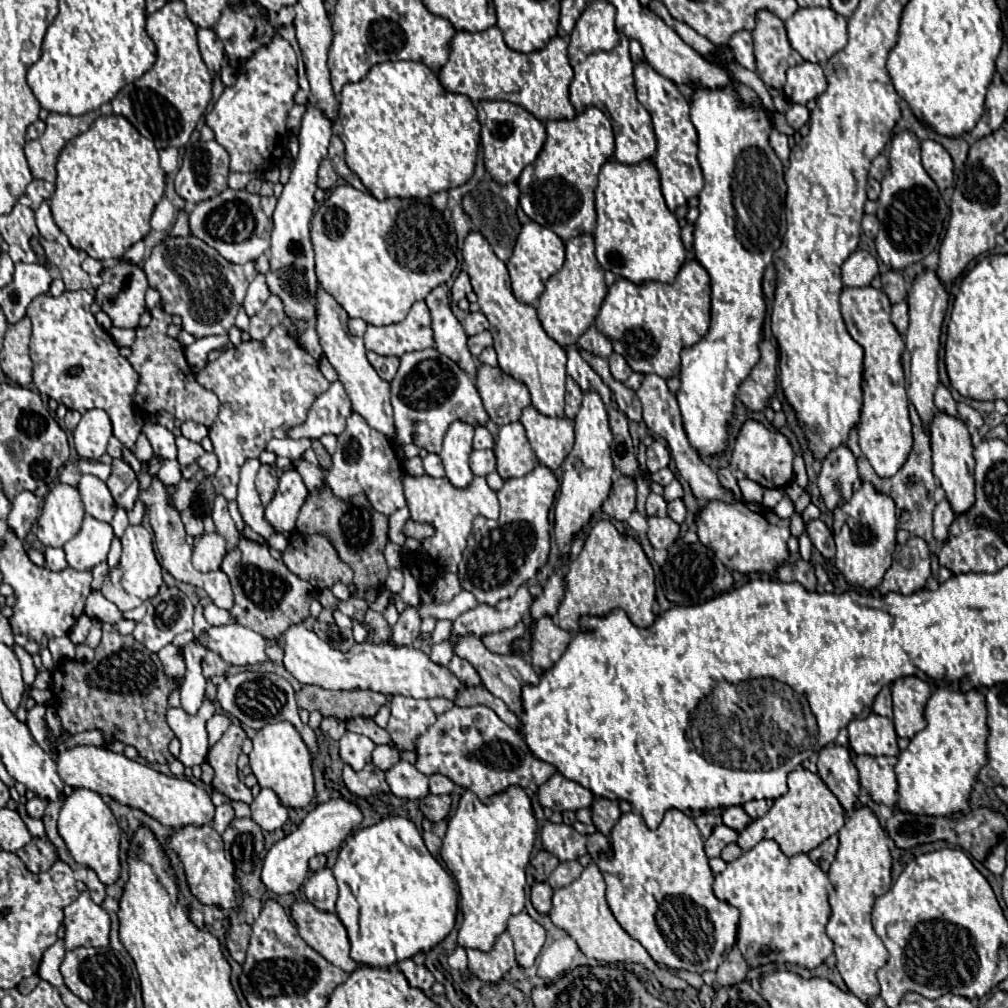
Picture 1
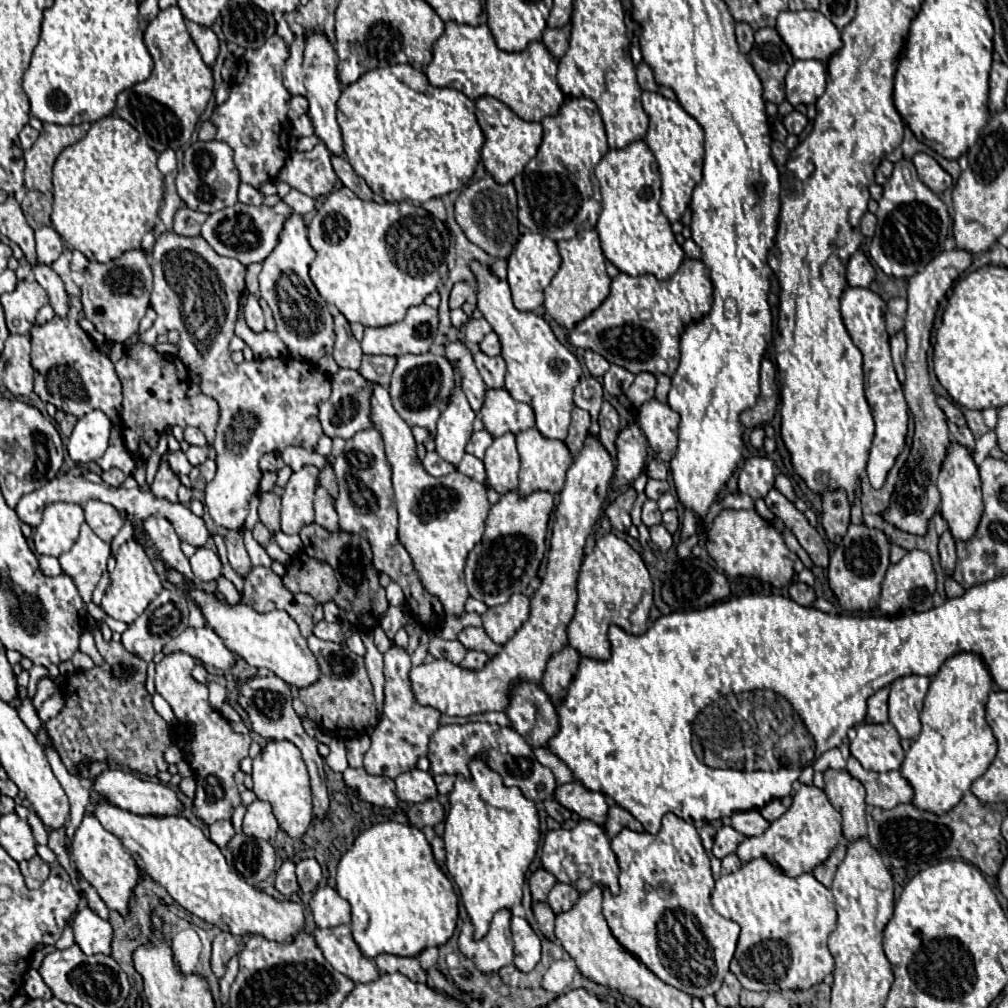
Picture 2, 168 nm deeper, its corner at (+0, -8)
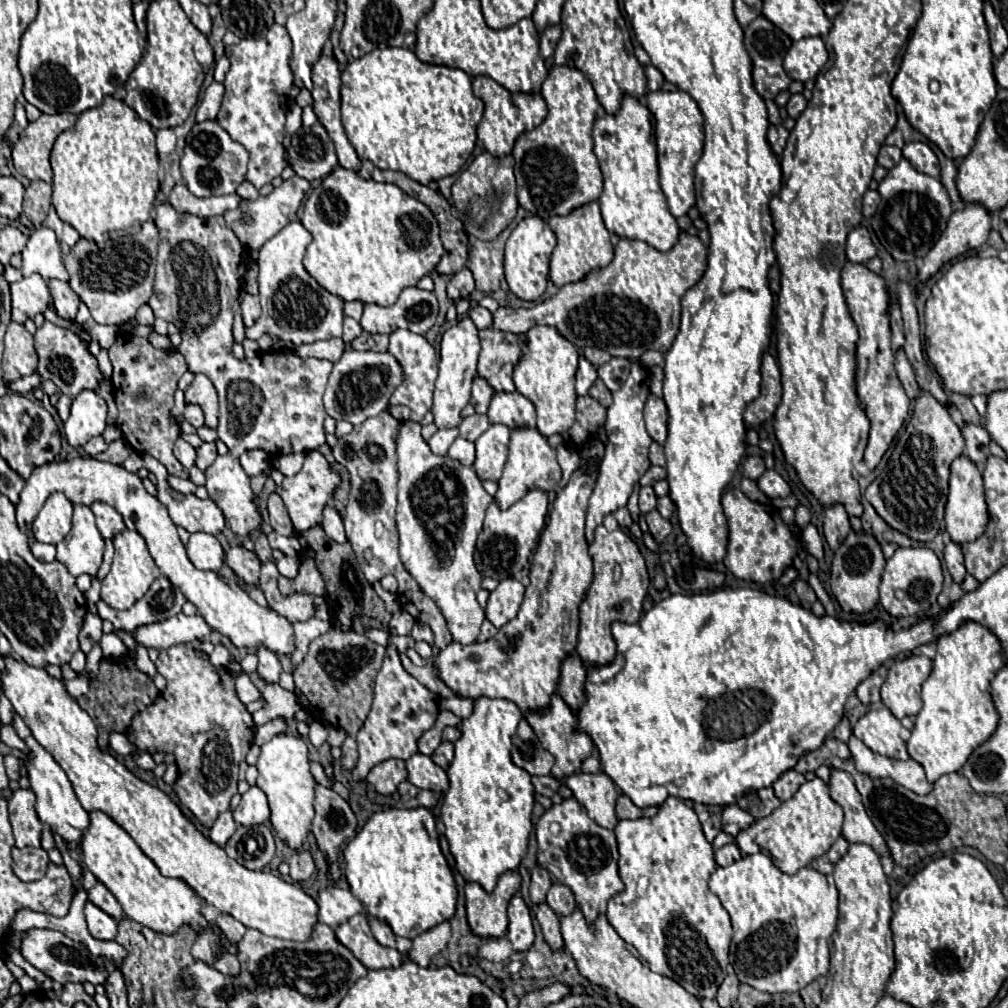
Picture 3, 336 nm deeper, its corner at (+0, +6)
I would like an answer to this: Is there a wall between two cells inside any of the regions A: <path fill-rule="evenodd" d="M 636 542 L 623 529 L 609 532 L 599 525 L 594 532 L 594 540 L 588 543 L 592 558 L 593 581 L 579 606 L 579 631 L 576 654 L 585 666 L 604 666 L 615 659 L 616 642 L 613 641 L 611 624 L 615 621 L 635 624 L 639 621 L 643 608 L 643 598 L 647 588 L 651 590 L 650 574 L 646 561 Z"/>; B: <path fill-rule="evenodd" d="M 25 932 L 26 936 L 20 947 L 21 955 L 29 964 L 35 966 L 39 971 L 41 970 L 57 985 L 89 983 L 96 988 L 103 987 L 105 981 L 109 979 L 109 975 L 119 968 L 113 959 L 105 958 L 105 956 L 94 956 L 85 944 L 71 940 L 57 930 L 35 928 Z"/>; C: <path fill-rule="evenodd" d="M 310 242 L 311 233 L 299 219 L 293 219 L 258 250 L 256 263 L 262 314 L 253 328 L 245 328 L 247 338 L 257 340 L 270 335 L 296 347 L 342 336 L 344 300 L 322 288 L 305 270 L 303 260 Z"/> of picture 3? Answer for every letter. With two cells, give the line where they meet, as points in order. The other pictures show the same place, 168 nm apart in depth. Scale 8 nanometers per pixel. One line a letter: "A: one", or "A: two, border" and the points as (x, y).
A: one
B: one
C: one

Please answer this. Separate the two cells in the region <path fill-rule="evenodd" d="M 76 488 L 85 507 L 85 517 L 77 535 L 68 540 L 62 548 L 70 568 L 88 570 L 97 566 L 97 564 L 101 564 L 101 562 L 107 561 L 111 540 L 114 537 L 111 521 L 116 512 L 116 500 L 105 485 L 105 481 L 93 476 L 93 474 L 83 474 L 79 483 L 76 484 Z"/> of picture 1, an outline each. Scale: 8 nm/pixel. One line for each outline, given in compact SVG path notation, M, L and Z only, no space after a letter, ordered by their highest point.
M83 474L76 488L82 498L85 513L102 522L111 523L116 512L116 500L105 485L105 481L93 474Z
M85 513L77 535L62 546L69 567L75 570L88 570L107 561L113 534L110 522L102 522Z

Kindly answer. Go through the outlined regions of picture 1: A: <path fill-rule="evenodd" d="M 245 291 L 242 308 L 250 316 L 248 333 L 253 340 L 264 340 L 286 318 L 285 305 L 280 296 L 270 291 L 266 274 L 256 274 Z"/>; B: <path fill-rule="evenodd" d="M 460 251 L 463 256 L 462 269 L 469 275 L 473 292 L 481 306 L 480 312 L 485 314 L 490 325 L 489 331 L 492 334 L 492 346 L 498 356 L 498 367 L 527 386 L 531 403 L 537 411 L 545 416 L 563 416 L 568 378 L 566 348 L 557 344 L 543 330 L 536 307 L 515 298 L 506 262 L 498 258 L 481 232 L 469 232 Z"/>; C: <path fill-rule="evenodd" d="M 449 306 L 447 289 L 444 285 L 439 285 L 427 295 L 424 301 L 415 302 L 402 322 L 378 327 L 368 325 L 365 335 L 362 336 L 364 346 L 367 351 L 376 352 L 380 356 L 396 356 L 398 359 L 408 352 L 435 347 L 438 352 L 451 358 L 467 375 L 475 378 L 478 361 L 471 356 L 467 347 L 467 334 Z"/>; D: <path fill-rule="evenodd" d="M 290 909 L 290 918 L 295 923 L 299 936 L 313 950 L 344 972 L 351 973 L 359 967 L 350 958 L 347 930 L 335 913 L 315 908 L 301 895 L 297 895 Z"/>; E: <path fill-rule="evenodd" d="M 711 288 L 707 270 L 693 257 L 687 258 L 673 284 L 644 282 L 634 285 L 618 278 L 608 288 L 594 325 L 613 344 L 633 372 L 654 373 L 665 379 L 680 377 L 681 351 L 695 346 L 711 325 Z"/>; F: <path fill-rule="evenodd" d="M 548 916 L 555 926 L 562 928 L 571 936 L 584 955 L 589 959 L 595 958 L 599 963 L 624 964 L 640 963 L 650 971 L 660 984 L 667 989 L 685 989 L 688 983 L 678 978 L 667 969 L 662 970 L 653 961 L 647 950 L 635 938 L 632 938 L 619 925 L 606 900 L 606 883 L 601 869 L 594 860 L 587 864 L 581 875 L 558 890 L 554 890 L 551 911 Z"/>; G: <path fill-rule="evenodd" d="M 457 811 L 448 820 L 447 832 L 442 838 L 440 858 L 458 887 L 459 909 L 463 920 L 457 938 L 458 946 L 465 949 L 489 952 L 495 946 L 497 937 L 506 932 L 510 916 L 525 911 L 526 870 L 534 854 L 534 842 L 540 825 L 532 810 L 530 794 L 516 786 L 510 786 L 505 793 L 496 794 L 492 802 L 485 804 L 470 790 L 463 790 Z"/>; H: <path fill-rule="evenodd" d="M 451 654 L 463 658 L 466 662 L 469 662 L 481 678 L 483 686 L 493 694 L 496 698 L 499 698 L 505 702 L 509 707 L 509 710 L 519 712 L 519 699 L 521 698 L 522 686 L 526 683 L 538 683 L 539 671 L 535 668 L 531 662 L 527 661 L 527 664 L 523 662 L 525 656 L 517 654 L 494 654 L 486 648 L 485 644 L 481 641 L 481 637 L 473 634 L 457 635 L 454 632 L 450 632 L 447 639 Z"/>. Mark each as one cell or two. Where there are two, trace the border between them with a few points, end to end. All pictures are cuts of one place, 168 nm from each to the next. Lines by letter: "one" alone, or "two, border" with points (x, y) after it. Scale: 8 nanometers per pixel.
A: two, border (271, 293), (260, 310), (250, 316)
B: one
C: two, border (424, 300), (430, 314), (434, 346)
D: one
E: one
F: one
G: one
H: one

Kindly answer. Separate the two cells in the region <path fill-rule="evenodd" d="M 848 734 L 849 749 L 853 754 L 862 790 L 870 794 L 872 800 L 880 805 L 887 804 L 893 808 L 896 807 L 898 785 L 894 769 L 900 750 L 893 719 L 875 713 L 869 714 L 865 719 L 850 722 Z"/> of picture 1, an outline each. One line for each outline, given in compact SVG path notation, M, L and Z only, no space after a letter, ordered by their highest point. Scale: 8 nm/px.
M869 714L865 719L853 720L848 724L849 749L853 756L869 754L870 756L898 757L898 735L893 719L879 714Z
M863 754L853 756L853 761L862 790L880 805L896 807L898 785L894 769L898 757Z

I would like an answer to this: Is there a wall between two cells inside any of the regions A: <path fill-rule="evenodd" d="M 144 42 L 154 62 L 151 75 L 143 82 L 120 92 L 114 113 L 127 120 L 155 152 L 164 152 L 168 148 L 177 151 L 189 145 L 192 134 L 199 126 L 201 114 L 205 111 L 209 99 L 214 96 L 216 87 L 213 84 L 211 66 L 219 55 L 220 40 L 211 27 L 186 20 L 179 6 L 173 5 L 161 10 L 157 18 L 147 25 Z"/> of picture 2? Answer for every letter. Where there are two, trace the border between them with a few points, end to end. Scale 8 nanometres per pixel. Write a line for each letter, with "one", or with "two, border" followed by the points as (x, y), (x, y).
A: two, border (186, 20), (185, 26), (190, 38), (202, 59), (210, 67)

